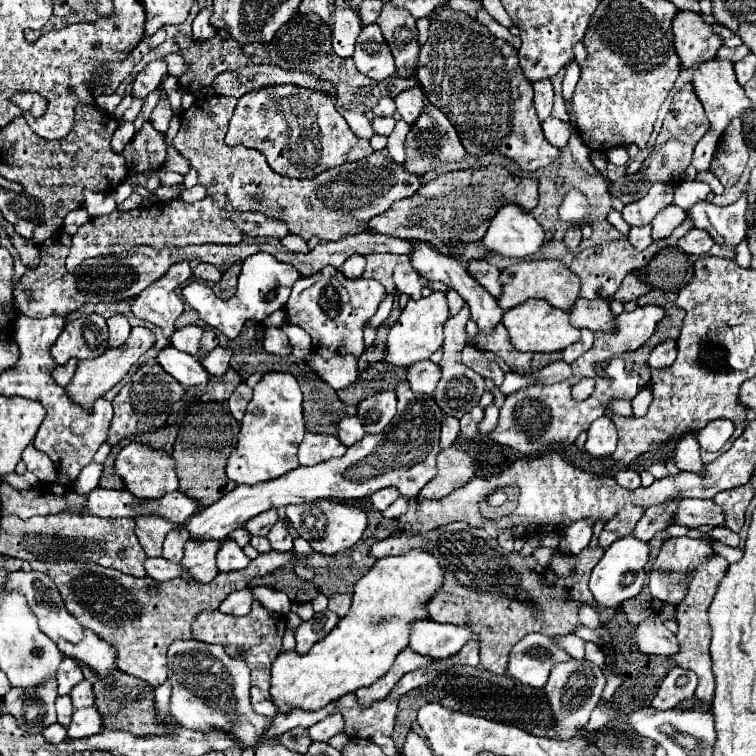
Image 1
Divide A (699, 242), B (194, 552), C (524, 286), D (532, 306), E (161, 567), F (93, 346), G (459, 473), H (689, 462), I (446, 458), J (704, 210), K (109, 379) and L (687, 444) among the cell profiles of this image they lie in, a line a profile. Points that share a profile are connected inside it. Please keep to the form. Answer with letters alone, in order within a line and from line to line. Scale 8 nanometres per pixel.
A
B
C
D
E
F
G I
H L
J
K

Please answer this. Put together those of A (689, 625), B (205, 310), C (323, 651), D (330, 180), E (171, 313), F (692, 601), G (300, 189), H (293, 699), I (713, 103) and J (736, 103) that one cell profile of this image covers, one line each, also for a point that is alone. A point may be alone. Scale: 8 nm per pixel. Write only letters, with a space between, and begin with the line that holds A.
A F
B
C H
D G
E
I J

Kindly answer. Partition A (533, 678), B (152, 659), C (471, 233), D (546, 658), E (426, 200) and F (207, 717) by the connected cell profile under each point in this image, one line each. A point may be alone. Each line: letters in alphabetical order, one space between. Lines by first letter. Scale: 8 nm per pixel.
A D
B
C E
F

